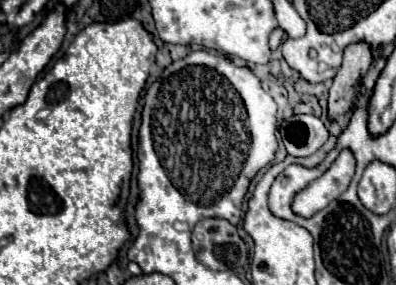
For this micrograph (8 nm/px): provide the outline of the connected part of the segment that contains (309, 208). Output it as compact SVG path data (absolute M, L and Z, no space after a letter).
M345 149L331 163L325 175L321 175L313 183L309 183L305 191L299 191L295 195L295 201L291 205L293 211L301 217L313 217L317 211L325 209L333 199L337 199L349 187L353 173L355 173L355 159L353 153Z

